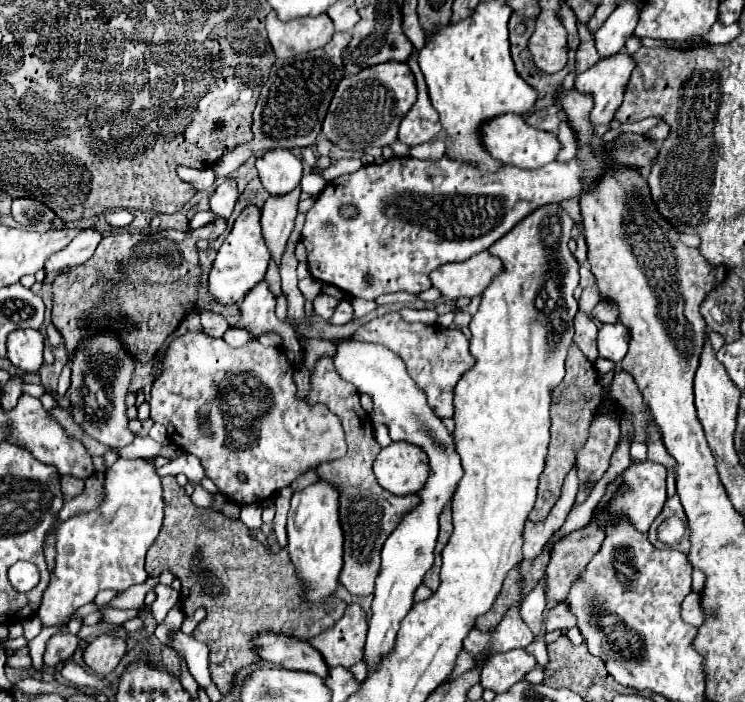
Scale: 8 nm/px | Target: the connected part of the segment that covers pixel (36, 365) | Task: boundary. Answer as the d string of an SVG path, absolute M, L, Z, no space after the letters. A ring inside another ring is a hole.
M15 330L7 340L7 358L13 366L27 374L37 374L43 366L45 338L39 330Z

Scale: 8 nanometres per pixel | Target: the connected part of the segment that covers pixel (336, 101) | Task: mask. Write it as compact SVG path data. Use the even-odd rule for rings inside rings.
M383 62L343 78L323 122L323 134L341 150L363 152L367 146L387 146L397 140L401 118L417 100L415 76L407 62Z

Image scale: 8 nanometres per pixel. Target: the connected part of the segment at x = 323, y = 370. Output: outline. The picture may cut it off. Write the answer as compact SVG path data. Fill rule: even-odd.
M321 358L315 364L315 370L311 374L311 392L309 402L321 402L333 410L343 422L345 436L347 436L347 454L343 458L325 462L317 468L317 474L321 480L327 480L337 486L341 492L341 526L345 532L345 564L341 570L341 586L345 586L351 594L357 596L369 596L375 588L375 578L381 568L381 548L387 536L393 532L393 528L401 522L401 516L405 512L411 512L417 508L417 502L421 498L417 494L409 496L395 496L391 492L385 492L373 474L373 462L377 454L381 452L381 446L373 438L373 424L369 420L369 414L359 404L359 392L353 388L353 384L341 380L337 374L331 358Z

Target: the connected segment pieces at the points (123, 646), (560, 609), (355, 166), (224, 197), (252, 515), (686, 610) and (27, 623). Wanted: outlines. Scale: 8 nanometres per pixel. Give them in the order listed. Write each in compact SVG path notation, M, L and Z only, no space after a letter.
M99 634L85 648L83 660L99 674L109 674L127 652L127 642L117 634Z
M561 602L557 604L553 610L547 612L547 620L545 620L545 632L553 632L553 630L569 630L575 626L575 616L569 612L567 604Z
M345 158L338 160L336 164L331 165L324 170L313 170L312 173L320 175L327 182L331 182L331 180L334 180L341 175L356 172L361 166L363 166L363 163L360 159Z
M227 178L225 182L221 182L215 192L209 196L209 208L223 218L229 218L233 212L233 206L237 201L237 184L233 178Z
M259 504L241 506L239 520L241 520L250 530L261 529L263 508Z
M691 591L691 594L683 600L681 617L685 622L693 624L695 628L699 628L705 622L705 614L703 614L703 608L701 608L701 596L697 592Z
M29 616L29 620L23 620L21 622L21 626L23 626L23 636L25 636L25 640L33 640L39 632L41 632L41 620L37 620L37 616Z

